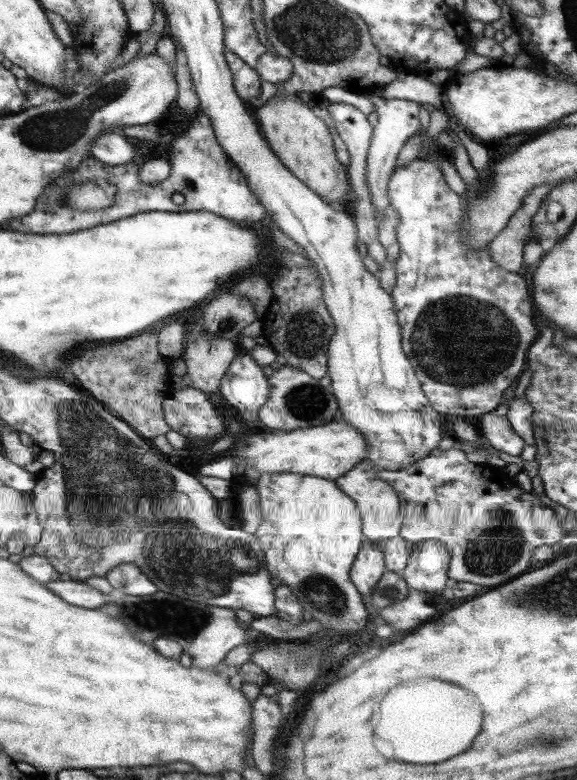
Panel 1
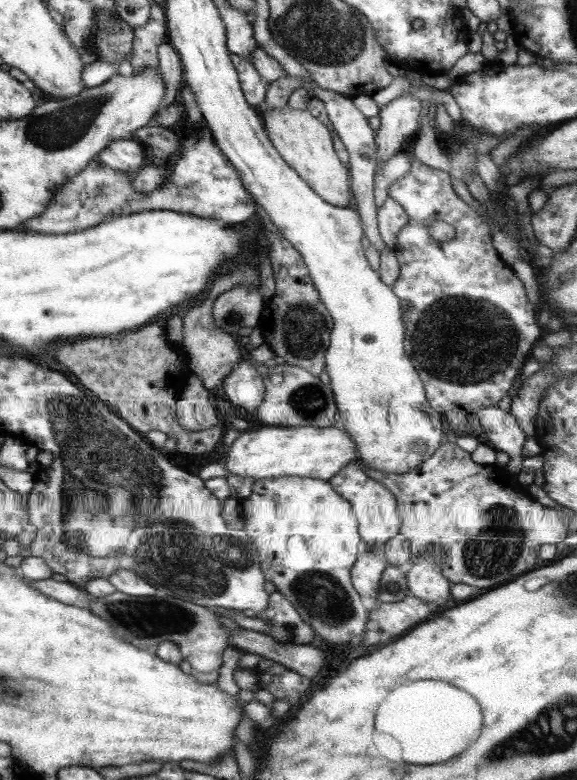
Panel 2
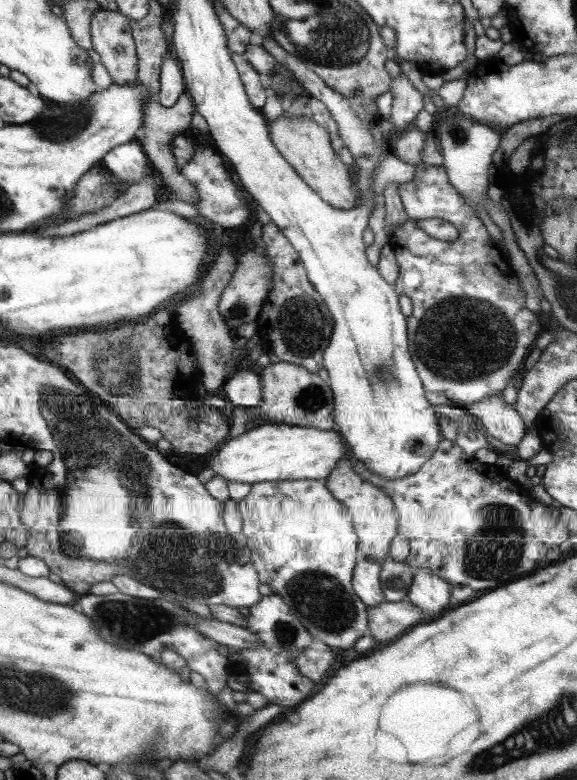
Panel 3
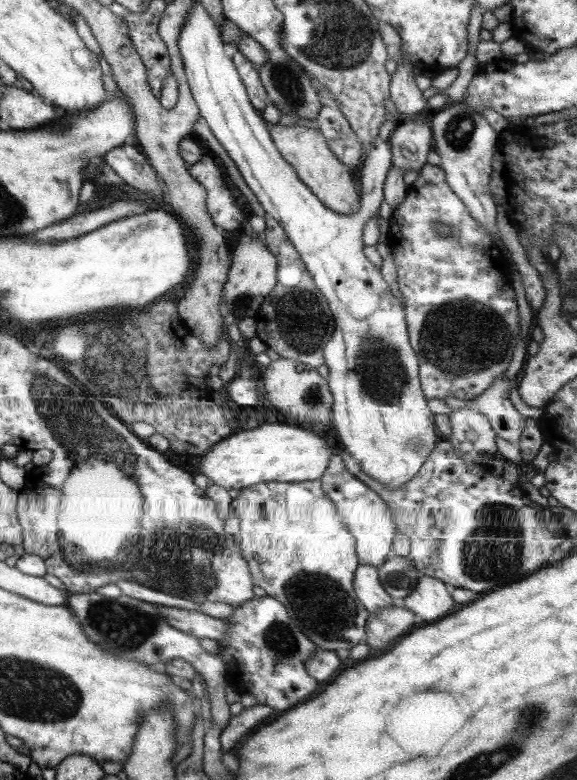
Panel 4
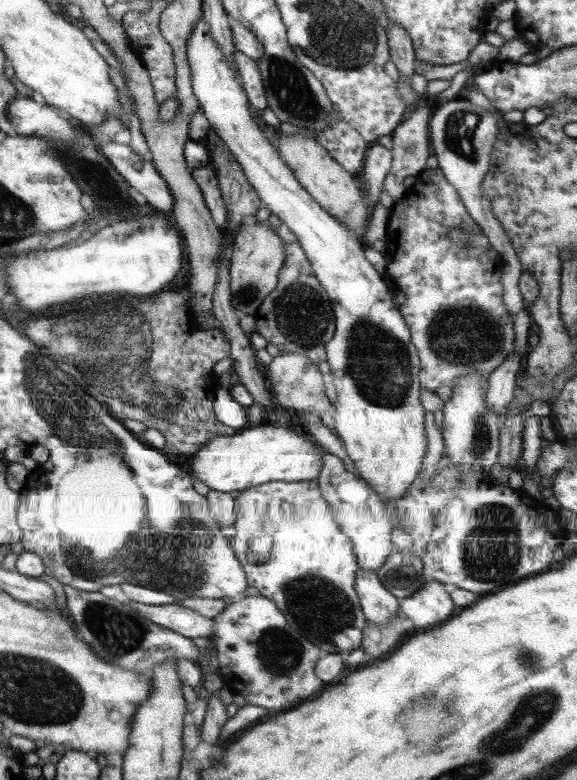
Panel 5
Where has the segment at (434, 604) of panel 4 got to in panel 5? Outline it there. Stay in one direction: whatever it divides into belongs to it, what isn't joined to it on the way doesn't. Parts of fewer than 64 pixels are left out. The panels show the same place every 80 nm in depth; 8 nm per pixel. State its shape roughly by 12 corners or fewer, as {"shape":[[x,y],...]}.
{"shape":[[441,582],[399,600],[414,628],[434,628],[459,610]]}

